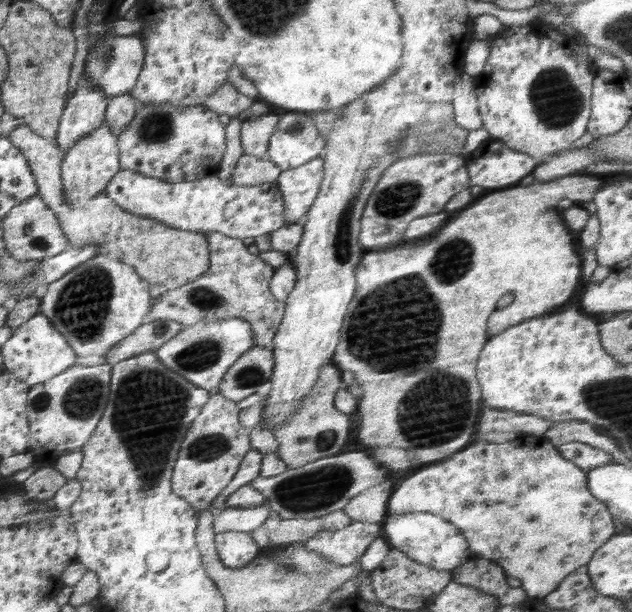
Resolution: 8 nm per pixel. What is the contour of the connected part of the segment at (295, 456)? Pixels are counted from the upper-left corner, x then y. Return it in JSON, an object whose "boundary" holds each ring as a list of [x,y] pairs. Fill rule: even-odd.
{"boundary":[[[327,363],[320,371],[315,387],[297,407],[296,414],[289,421],[281,423],[281,427],[275,427],[273,434],[279,442],[279,457],[289,469],[341,453],[351,430],[348,414],[339,412],[334,405],[335,395],[342,387],[342,371],[335,364]]]}

